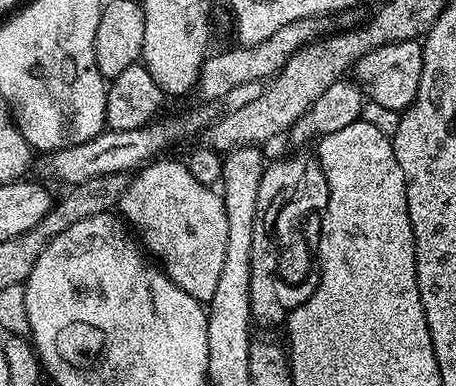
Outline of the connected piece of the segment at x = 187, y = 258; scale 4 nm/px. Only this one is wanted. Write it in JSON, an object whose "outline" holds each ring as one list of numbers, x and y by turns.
{"outline":[[157,158,145,164,130,179,121,195,119,212,135,233,141,247,169,275,171,282,175,282,179,290,187,290,191,298,208,302,215,295,219,273,223,270,223,258,227,255,225,203,216,187,199,182,191,175,188,163,163,159]]}

